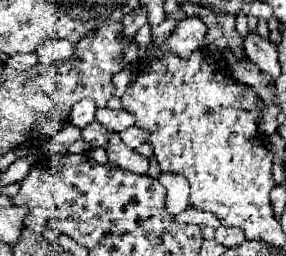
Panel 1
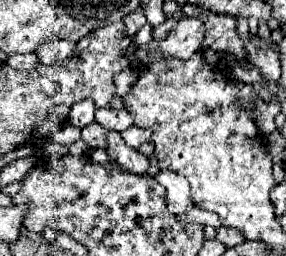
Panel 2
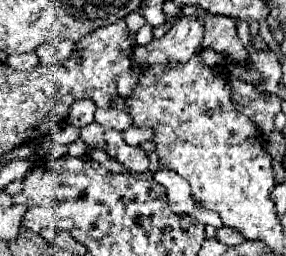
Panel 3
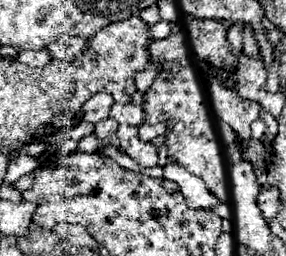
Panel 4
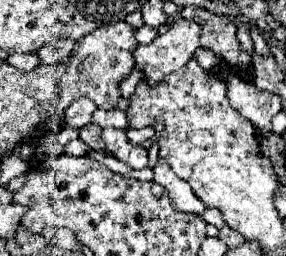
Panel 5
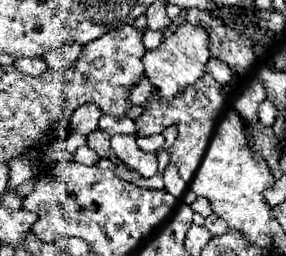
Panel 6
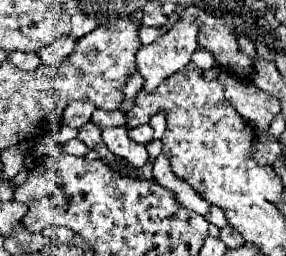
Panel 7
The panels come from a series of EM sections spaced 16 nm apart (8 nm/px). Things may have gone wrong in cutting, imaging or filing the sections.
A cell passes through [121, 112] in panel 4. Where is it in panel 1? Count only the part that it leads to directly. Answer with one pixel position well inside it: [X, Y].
[119, 120]

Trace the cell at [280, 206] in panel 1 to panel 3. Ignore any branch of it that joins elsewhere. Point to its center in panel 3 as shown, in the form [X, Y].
[282, 196]

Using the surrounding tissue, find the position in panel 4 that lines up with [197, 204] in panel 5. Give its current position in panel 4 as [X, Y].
[213, 199]

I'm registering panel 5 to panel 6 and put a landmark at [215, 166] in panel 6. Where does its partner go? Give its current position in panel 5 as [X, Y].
[223, 173]

